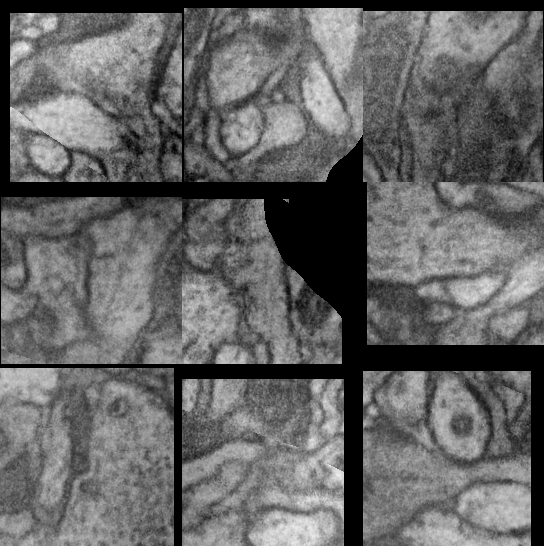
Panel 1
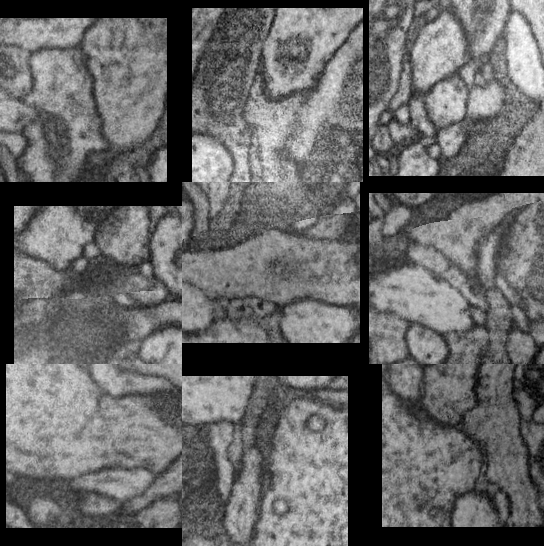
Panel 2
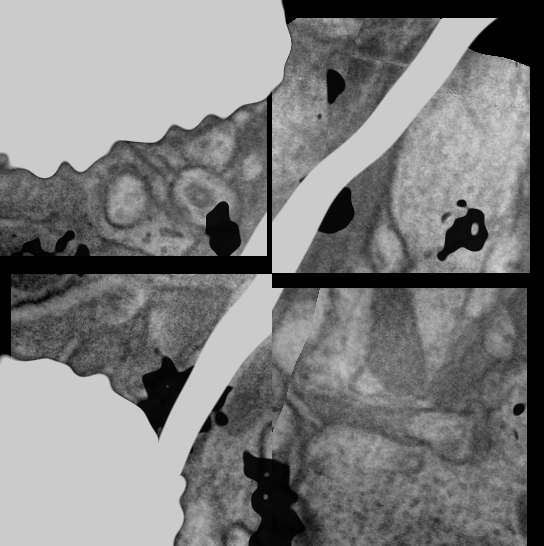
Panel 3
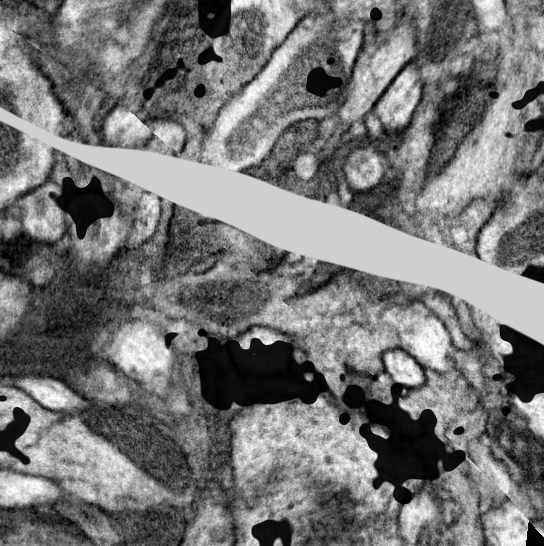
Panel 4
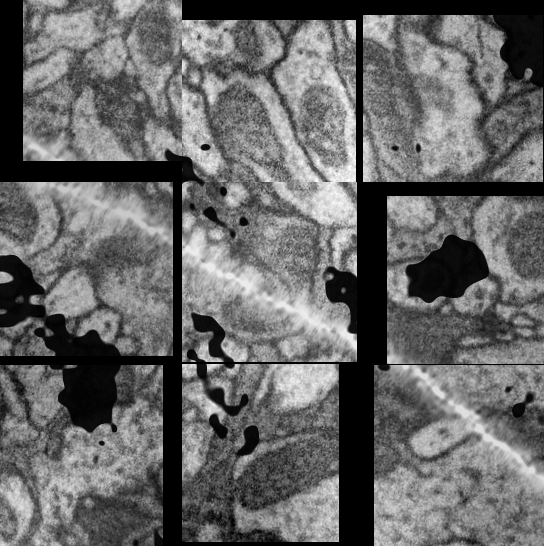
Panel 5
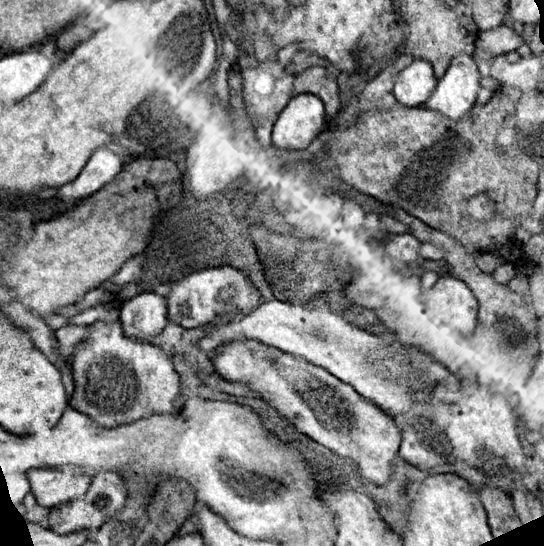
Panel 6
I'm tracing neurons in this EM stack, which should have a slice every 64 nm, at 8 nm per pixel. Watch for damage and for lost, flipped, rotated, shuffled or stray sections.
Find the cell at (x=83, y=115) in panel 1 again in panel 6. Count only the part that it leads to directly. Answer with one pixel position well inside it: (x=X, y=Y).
(x=457, y=92)

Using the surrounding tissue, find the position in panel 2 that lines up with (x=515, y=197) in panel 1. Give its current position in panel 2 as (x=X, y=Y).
(x=172, y=389)

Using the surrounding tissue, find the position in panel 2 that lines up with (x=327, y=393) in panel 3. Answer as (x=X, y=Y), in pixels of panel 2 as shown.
(x=245, y=398)

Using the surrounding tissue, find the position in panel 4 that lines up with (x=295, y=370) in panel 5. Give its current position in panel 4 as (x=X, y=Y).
(x=160, y=353)

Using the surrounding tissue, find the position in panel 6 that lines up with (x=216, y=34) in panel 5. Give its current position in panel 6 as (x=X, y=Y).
(x=470, y=434)

